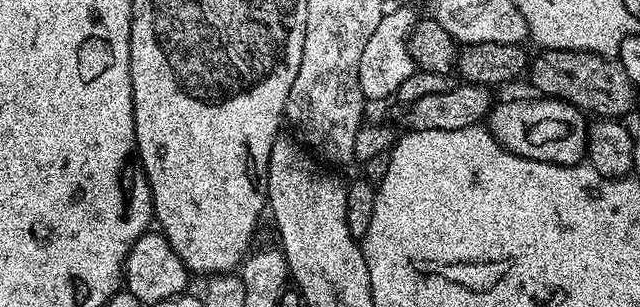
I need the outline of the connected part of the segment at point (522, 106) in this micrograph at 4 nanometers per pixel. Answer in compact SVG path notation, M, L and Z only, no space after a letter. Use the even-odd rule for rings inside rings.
M538 96L537 101L505 101L494 104L487 118L488 132L507 151L532 161L575 165L587 153L586 114L568 101Z

